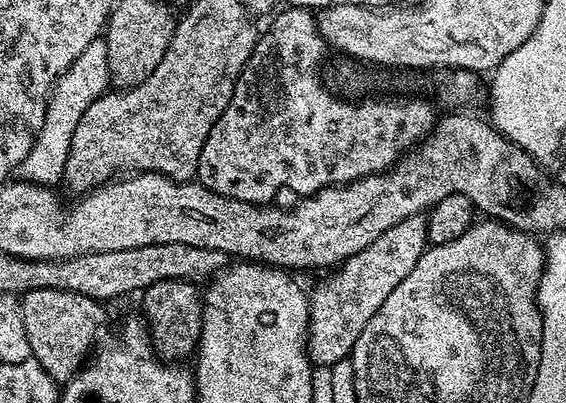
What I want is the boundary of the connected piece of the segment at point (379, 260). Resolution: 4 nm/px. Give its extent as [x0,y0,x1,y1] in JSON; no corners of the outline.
[307,218,427,367]

